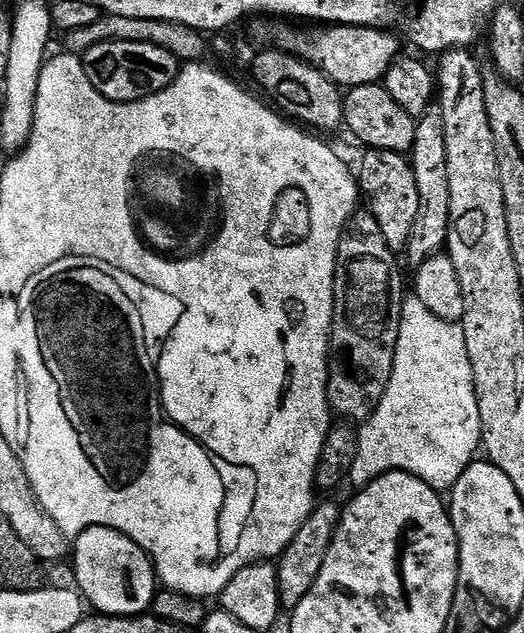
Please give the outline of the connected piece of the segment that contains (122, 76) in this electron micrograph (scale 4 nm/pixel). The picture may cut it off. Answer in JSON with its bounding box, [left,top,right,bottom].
[82,43,182,101]

